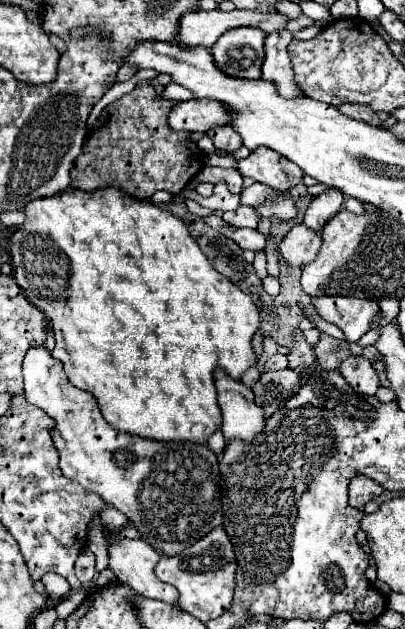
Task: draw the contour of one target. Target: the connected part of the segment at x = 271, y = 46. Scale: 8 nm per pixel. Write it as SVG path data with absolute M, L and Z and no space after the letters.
M290 31L270 33L266 37L266 59L262 65L262 79L274 81L276 89L282 97L302 97L304 93L294 83L294 71L290 65L290 57L286 53L286 45L292 41Z

